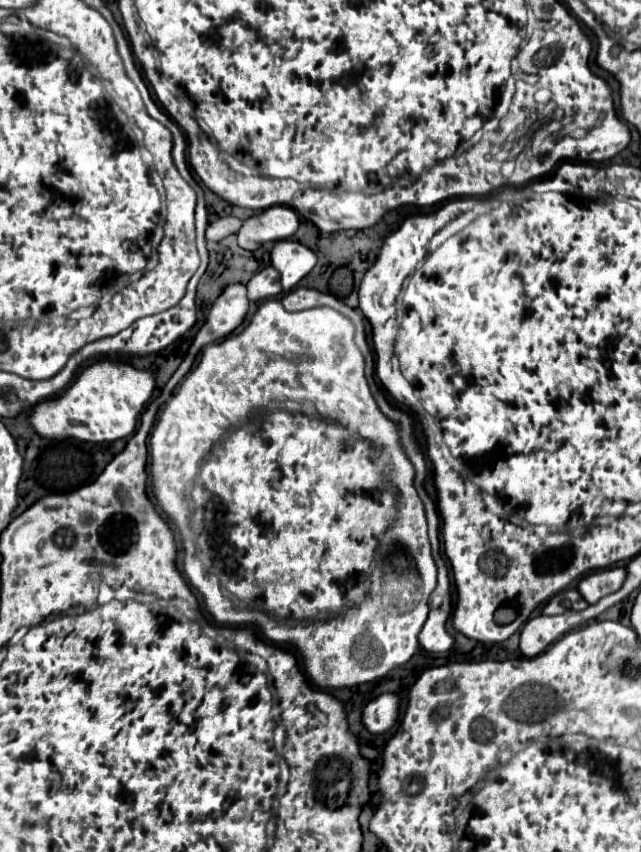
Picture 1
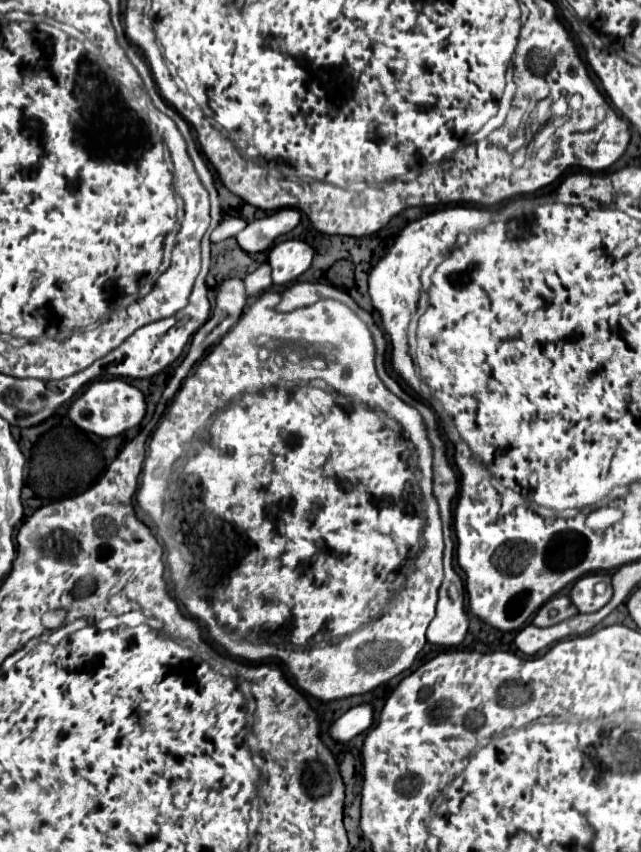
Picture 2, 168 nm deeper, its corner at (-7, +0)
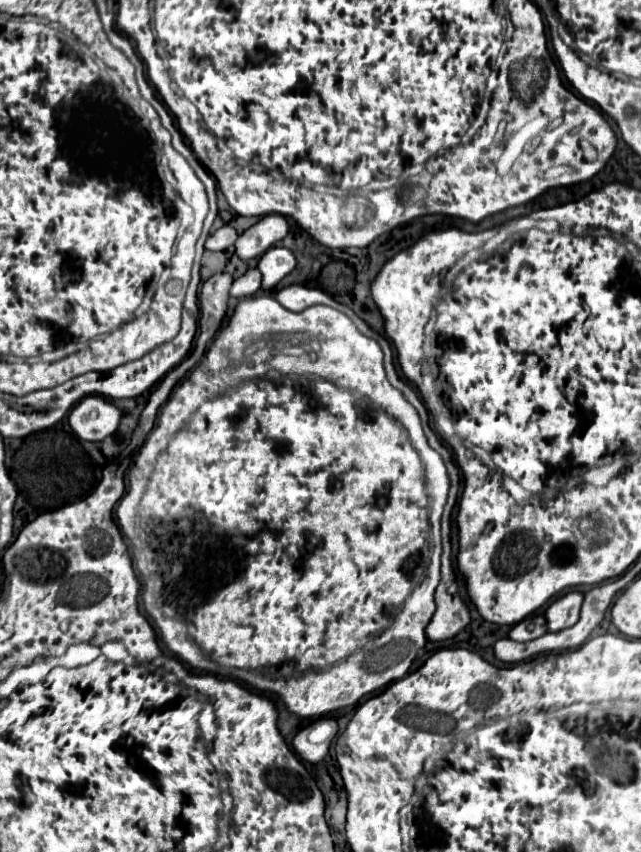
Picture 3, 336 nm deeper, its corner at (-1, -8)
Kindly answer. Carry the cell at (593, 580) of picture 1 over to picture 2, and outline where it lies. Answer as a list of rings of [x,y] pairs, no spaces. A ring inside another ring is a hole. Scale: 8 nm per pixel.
[[[586,575],[580,577],[570,593],[568,593],[572,605],[578,609],[578,613],[594,613],[608,599],[612,597],[612,587],[610,587],[610,575]]]

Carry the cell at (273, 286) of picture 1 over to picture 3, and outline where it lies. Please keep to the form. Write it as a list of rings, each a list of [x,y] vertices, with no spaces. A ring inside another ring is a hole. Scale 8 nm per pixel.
[[[250,269],[246,275],[242,275],[242,277],[238,277],[234,281],[234,285],[230,289],[230,295],[238,297],[238,299],[250,297],[250,295],[254,295],[260,289],[260,283],[262,283],[260,271],[258,269]]]

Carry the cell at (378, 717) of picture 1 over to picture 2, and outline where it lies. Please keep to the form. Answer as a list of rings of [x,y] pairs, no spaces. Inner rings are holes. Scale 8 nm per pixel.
[[[356,705],[356,707],[348,709],[342,717],[338,717],[336,721],[330,723],[328,735],[336,743],[348,743],[356,735],[368,731],[368,727],[372,727],[372,723],[374,723],[372,707],[370,705]]]

